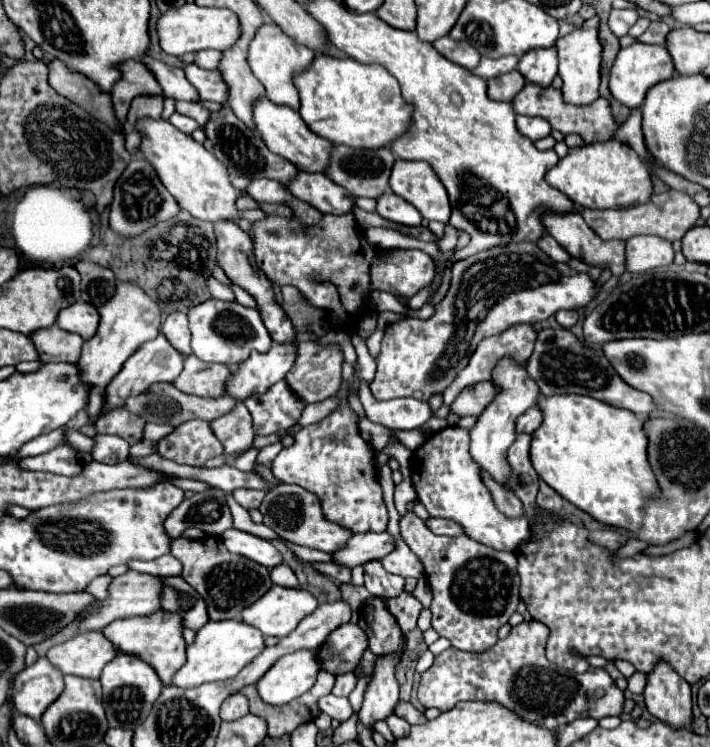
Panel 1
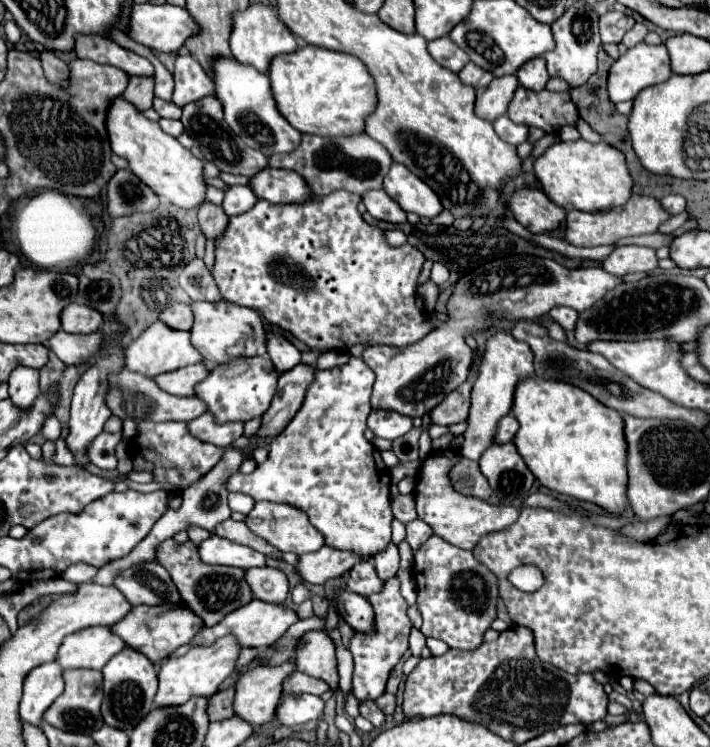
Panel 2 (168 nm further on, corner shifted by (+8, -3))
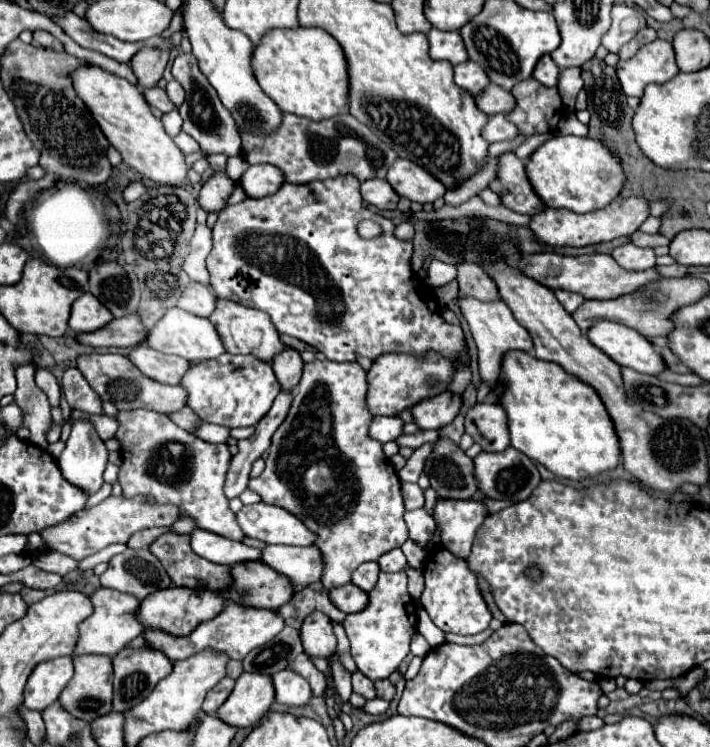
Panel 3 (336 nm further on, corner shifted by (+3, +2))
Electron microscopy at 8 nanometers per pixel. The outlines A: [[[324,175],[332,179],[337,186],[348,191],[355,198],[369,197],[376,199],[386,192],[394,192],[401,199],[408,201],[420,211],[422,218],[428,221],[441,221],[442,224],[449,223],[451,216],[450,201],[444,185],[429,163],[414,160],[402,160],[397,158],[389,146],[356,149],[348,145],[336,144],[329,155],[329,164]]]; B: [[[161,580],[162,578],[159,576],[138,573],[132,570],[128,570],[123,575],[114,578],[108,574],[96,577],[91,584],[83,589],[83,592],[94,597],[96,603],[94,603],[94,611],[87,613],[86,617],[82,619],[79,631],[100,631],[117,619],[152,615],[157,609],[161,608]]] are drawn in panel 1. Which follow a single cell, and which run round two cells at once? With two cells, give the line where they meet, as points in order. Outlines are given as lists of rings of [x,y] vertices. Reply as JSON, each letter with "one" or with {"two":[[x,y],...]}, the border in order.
{"A":{"two":[[397,158],[393,162],[388,179],[390,190]]},"B":{"two":[[113,578],[107,586],[107,595],[102,600],[96,602]]}}

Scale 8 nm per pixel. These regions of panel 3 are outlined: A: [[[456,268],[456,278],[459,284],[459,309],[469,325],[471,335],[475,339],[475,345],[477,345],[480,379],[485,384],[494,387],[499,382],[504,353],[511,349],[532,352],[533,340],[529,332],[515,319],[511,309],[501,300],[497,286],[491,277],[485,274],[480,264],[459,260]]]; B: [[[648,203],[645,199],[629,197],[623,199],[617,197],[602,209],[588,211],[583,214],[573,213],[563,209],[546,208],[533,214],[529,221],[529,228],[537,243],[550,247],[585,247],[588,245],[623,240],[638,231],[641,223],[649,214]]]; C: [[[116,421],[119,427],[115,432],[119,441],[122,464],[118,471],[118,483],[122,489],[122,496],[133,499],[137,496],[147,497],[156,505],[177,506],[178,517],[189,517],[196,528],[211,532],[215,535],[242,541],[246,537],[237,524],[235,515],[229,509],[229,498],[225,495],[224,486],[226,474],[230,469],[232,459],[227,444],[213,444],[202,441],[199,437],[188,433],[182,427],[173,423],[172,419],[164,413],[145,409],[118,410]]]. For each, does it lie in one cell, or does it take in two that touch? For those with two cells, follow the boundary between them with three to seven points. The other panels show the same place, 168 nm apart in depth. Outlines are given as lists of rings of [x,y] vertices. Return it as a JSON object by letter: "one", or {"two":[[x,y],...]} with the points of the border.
{"A":{"two":[[459,295],[469,295],[479,300],[500,298]]},"B":"one","C":"one"}

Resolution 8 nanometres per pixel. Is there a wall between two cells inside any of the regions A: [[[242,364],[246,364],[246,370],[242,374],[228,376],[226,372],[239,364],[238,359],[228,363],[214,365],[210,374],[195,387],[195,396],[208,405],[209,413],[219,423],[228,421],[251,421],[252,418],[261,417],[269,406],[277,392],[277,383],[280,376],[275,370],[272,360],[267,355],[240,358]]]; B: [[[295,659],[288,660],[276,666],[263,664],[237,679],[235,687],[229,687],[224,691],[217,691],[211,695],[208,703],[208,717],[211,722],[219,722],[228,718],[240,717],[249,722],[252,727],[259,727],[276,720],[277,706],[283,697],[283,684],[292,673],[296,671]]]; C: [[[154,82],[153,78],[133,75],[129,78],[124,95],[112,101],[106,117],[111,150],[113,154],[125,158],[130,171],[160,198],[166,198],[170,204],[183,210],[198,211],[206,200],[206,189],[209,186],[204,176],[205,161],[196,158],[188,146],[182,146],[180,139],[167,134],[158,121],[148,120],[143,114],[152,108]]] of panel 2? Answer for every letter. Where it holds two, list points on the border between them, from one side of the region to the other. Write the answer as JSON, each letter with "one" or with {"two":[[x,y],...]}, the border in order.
{"A":"one","B":{"two":[[235,687],[232,698],[232,709],[235,714]]},"C":{"two":[[120,97],[129,101],[142,113]]}}

